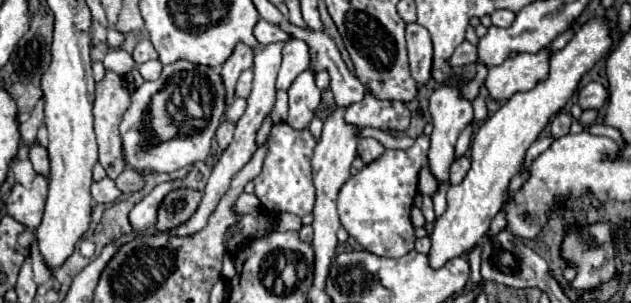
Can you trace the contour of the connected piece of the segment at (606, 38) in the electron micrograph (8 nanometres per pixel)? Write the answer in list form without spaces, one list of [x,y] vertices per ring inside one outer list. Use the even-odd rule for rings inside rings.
[[[590,18],[580,26],[580,30],[574,34],[574,38],[558,52],[552,54],[550,60],[550,76],[540,82],[536,88],[528,92],[514,94],[492,118],[488,118],[482,128],[474,134],[472,140],[472,168],[468,170],[466,178],[448,188],[446,200],[448,208],[446,212],[436,218],[434,232],[432,232],[432,250],[430,250],[430,266],[440,268],[448,260],[456,256],[464,256],[470,248],[474,248],[482,236],[488,232],[492,218],[498,214],[498,210],[504,204],[504,196],[508,192],[510,180],[520,172],[524,154],[528,146],[538,138],[538,134],[544,130],[548,120],[566,106],[566,102],[576,92],[580,80],[584,74],[588,74],[594,64],[610,52],[612,48],[612,26],[608,24],[608,18]]]

